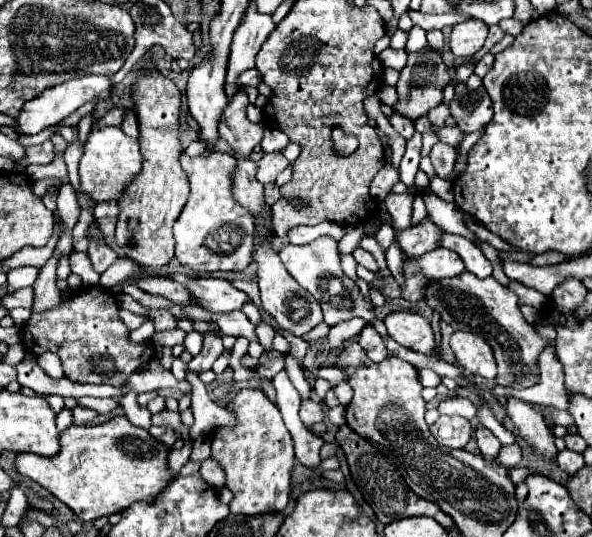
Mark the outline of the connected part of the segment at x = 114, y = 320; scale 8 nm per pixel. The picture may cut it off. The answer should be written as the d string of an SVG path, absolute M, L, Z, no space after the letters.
M101 286L83 288L51 310L33 312L21 328L21 332L25 332L23 344L35 356L43 352L59 354L65 376L73 382L123 386L129 376L145 364L147 344L135 344L129 340L129 328L117 316L115 296L103 290L105 288Z

